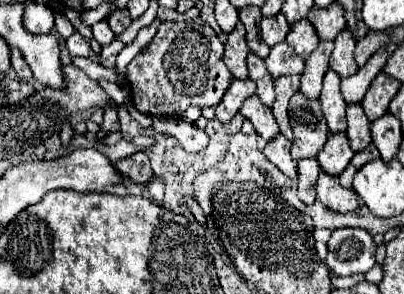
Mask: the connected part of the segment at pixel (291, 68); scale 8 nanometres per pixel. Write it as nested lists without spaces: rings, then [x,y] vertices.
[[[289,42],[275,44],[271,48],[271,54],[267,56],[265,64],[273,78],[287,76],[287,74],[301,74],[303,66],[305,66],[301,56],[297,56],[297,52],[293,50],[293,46]]]

